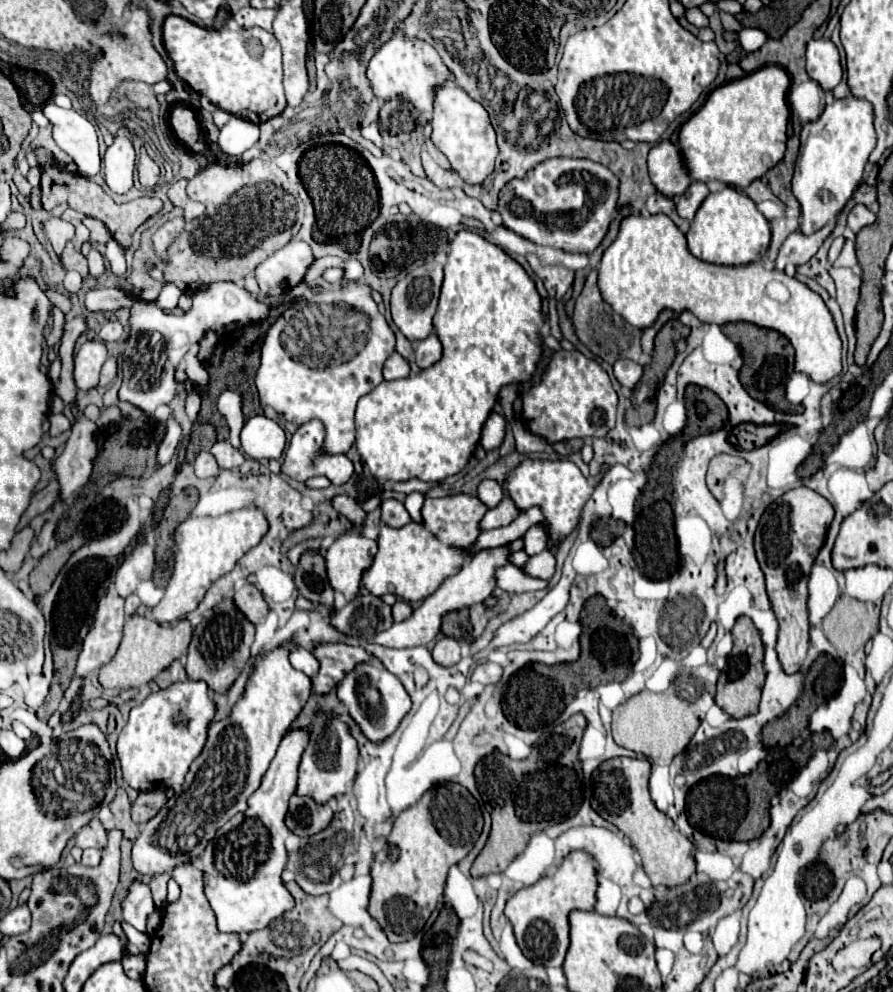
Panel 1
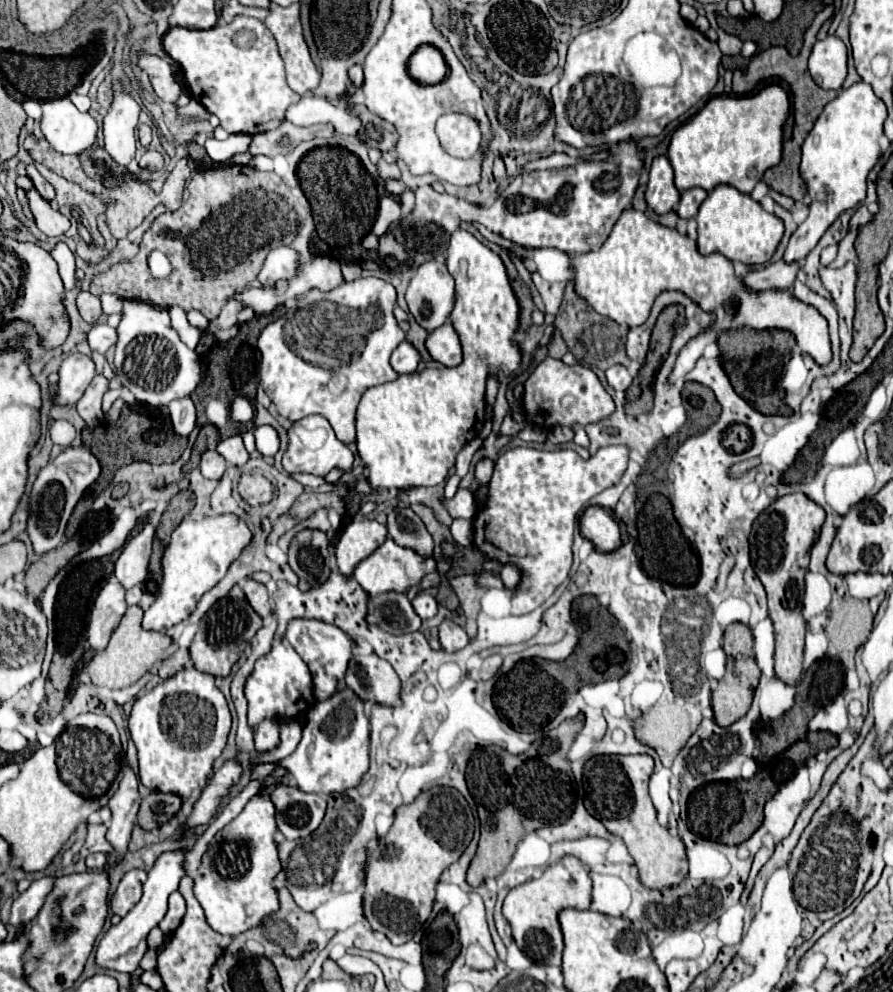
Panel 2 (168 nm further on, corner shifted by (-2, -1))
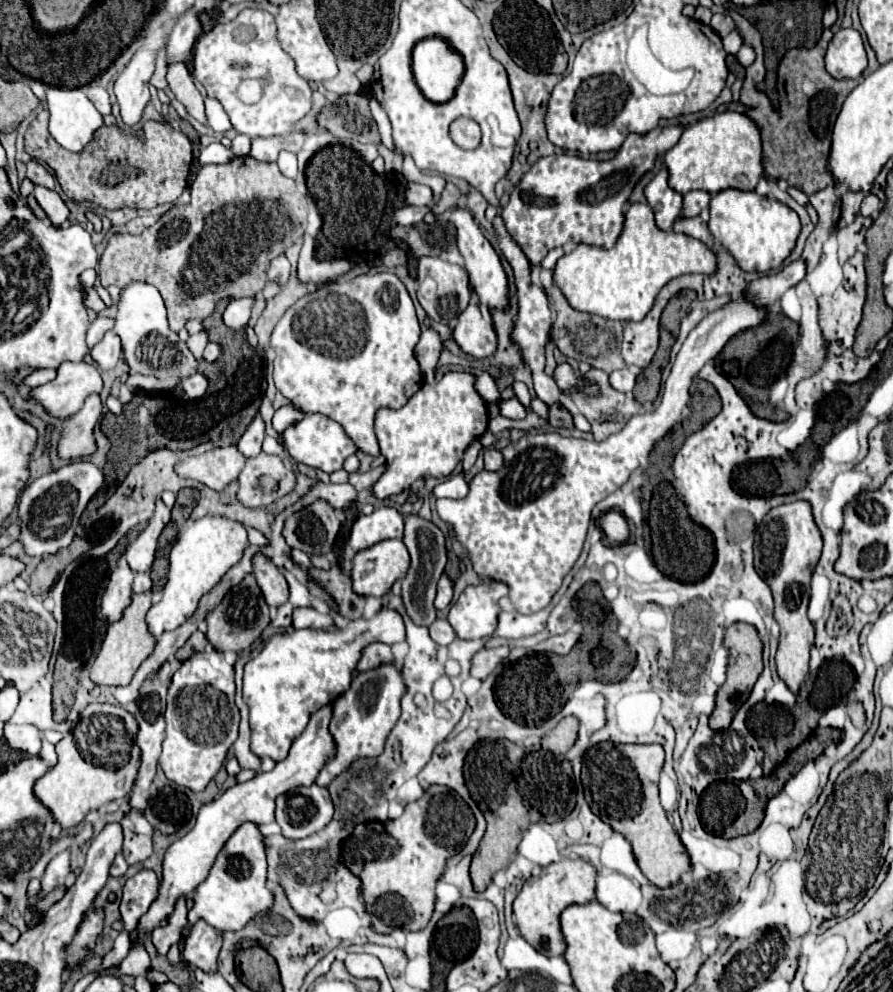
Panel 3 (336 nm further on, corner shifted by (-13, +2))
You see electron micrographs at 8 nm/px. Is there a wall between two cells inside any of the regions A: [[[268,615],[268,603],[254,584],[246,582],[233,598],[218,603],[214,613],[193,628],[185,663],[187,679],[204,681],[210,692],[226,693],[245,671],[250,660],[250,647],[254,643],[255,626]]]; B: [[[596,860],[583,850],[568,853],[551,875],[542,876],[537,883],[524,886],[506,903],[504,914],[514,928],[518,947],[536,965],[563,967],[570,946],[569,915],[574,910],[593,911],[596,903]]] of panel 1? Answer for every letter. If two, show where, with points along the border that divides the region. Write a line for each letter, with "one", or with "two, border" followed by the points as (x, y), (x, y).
A: two, border (233, 598), (233, 605), (253, 625)
B: one

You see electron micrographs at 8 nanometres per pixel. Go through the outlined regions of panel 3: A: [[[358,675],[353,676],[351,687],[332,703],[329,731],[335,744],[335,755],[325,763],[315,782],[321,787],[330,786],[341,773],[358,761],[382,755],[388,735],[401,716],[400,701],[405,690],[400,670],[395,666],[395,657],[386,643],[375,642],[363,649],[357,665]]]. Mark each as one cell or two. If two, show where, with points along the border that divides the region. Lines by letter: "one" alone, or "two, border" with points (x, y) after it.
A: two, border (394, 665), (382, 663), (370, 670), (358, 673)

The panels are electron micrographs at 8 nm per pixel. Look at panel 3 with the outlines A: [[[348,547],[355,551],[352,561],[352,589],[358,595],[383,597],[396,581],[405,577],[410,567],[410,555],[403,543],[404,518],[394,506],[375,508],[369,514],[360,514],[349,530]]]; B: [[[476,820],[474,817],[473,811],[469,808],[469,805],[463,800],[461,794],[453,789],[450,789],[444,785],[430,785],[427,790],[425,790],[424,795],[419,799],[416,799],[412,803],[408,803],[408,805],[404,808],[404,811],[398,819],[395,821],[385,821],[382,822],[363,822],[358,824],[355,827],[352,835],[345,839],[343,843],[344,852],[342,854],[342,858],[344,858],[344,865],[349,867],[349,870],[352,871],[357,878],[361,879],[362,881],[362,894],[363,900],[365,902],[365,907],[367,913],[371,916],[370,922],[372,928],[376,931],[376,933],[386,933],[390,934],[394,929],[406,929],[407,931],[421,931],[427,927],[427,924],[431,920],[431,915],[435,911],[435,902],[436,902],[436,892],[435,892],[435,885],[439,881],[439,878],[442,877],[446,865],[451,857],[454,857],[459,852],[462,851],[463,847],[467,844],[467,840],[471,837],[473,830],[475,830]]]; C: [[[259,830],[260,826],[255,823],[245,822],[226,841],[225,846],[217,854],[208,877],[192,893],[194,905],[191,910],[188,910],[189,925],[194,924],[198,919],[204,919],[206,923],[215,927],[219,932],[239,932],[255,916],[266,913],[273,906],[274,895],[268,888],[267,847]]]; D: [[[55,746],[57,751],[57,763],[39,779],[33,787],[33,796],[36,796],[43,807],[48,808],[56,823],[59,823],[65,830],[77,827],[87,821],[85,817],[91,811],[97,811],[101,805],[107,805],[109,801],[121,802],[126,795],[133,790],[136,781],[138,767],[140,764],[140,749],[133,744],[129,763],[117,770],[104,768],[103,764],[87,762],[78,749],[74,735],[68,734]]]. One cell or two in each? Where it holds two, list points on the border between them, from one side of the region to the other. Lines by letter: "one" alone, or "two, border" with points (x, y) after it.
A: two, border (401, 539), (385, 538), (360, 550), (356, 554)
B: one
C: one
D: one

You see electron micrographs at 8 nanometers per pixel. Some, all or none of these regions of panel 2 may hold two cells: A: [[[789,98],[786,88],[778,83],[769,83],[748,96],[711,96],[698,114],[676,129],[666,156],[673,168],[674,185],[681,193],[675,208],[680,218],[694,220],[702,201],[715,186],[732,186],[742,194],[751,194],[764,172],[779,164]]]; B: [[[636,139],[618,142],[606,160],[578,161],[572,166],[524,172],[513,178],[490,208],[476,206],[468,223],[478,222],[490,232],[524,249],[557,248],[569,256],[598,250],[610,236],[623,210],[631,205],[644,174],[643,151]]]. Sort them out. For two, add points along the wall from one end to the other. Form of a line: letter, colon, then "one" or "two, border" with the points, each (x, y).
A: two, border (680, 192), (690, 187), (701, 187), (706, 193)
B: one

